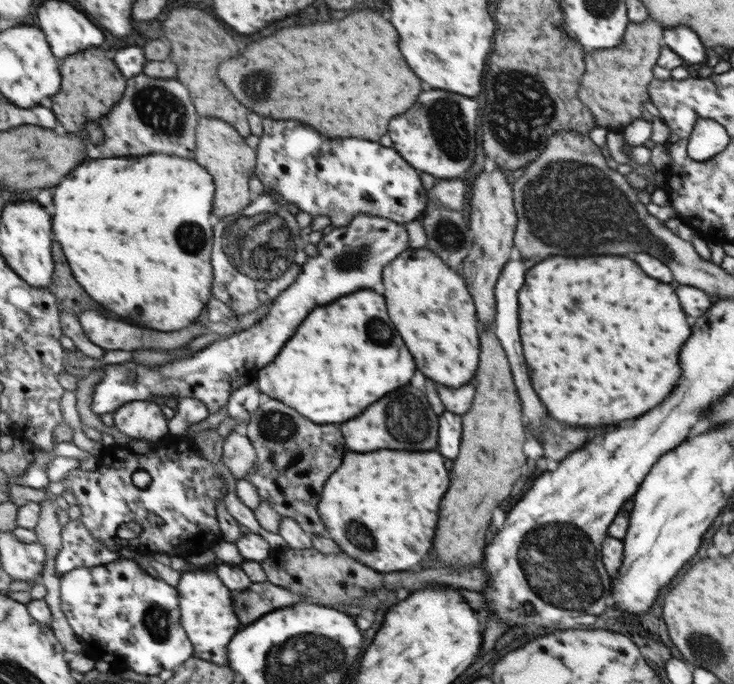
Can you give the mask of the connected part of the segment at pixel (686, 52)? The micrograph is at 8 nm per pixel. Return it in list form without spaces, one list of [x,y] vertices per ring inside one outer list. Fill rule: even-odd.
[[[687,26],[665,28],[661,43],[670,48],[678,58],[683,58],[683,63],[697,64],[697,62],[701,62],[705,58],[701,42],[697,40],[695,32],[689,30]]]

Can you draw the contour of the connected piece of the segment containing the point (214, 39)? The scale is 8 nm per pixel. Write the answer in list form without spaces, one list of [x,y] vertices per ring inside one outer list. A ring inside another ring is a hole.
[[[175,8],[165,24],[165,32],[173,42],[173,62],[177,64],[177,79],[190,91],[192,101],[201,117],[217,117],[229,122],[243,136],[252,134],[252,127],[247,120],[247,108],[231,94],[231,90],[219,78],[219,66],[227,58],[239,54],[235,38],[221,26],[211,14],[197,8]],[[203,14],[203,22],[199,22]]]

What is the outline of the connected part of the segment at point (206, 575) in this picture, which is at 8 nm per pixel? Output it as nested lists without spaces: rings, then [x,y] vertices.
[[[215,570],[209,572],[183,573],[177,585],[181,595],[182,622],[188,637],[197,652],[194,656],[205,658],[217,664],[229,664],[227,646],[233,636],[239,632],[239,618],[237,618],[236,600],[231,594],[231,589],[219,578]]]

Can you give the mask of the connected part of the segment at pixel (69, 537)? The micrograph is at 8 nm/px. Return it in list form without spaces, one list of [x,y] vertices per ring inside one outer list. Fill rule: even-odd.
[[[81,518],[70,519],[62,527],[63,547],[59,551],[55,566],[62,576],[77,568],[92,568],[121,560],[115,550],[97,541]]]

